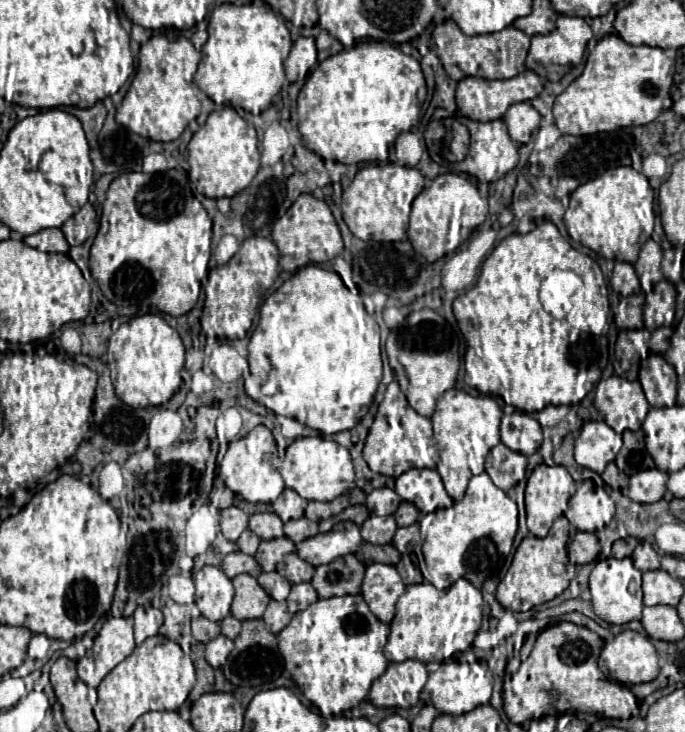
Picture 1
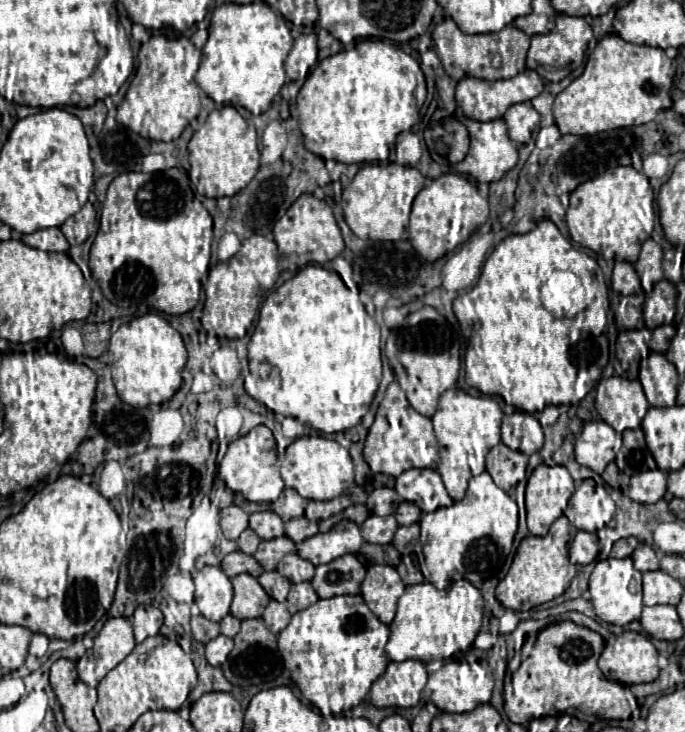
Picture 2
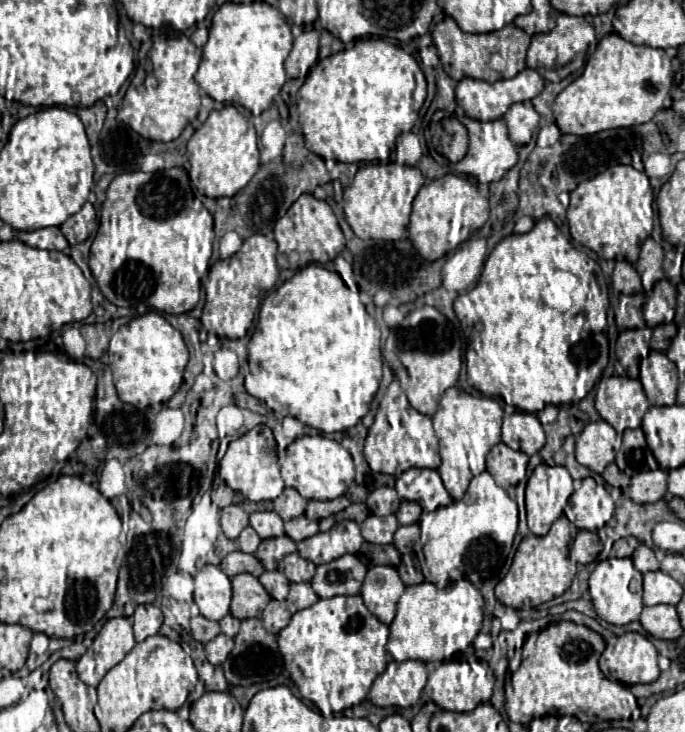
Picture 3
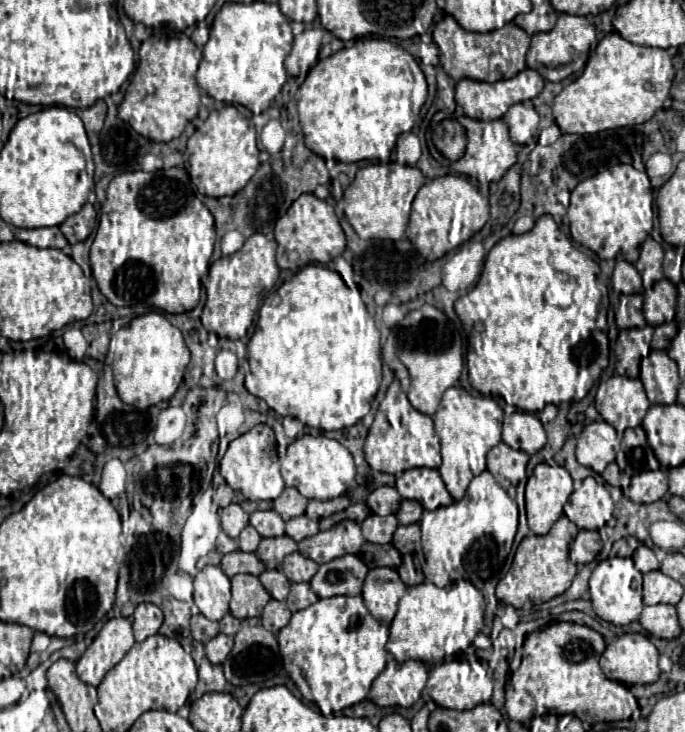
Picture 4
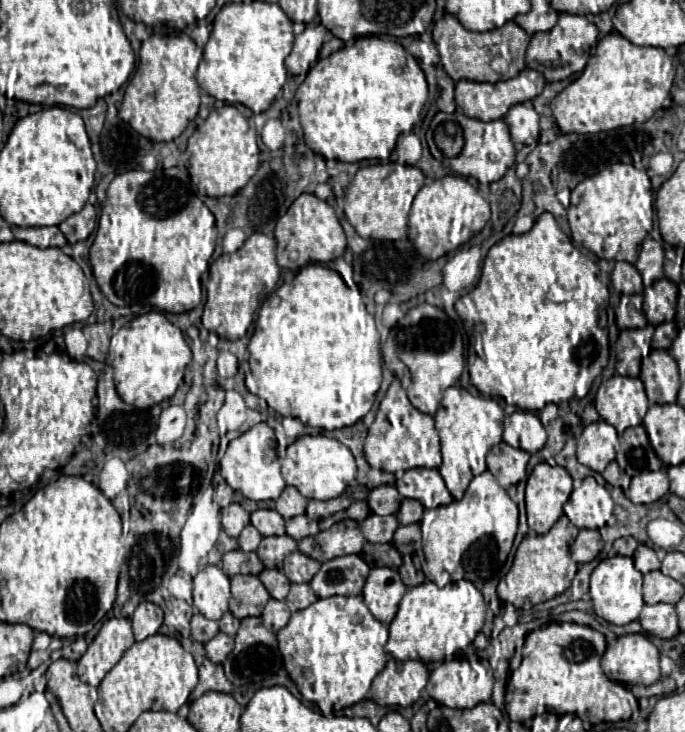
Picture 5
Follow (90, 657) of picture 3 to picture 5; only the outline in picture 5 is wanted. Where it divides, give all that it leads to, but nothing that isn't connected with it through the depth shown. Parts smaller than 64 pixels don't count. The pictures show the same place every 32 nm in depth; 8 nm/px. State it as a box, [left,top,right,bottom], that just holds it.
[78,618,134,686]

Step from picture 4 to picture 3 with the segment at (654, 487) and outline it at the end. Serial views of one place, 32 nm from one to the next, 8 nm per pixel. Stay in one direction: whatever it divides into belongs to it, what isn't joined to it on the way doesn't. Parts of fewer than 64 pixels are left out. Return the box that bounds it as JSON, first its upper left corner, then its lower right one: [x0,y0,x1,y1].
[630,470,668,504]

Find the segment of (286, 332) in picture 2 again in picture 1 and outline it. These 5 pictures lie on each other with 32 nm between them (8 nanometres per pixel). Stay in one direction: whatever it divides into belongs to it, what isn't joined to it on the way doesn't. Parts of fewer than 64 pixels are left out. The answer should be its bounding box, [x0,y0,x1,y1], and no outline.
[246,264,382,434]

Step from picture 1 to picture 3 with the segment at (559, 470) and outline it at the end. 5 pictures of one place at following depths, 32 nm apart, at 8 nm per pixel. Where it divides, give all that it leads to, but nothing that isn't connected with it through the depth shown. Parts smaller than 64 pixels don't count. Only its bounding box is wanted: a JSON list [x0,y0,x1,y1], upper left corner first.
[526,466,572,536]

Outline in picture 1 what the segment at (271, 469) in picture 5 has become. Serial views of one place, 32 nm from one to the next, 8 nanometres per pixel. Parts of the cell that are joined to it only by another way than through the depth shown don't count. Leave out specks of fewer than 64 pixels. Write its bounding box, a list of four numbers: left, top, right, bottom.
[218,426,284,502]

